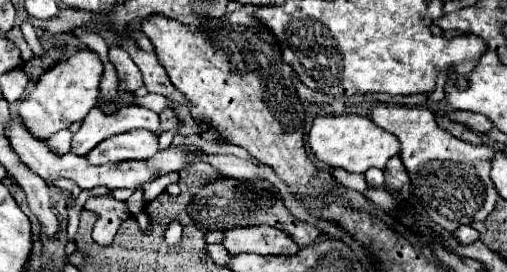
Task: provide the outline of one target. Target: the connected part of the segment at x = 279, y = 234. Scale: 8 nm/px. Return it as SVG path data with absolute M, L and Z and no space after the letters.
M269 225L237 227L225 231L223 247L235 253L257 253L257 255L295 255L299 245L283 231Z

